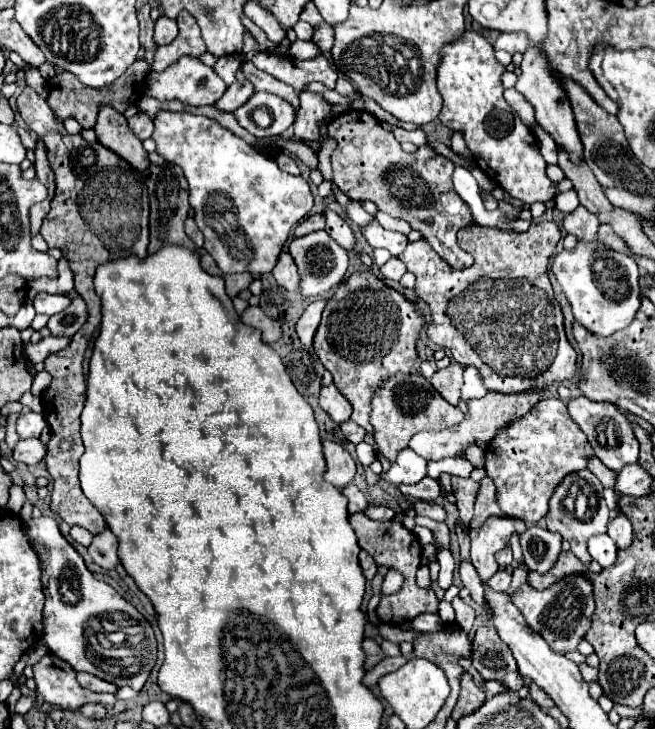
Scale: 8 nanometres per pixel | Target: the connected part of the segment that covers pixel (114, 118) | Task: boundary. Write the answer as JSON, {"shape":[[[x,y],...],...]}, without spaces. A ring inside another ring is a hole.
{"shape":[[[112,105],[100,107],[94,131],[96,131],[98,143],[102,143],[110,151],[118,153],[134,169],[144,171],[150,165],[148,153],[142,149],[142,141],[128,129],[126,117],[122,113],[118,113]]]}

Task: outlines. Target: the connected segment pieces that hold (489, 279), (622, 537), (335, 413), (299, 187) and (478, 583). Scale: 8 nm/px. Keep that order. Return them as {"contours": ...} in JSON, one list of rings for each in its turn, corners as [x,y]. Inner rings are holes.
{"contours":[[[[540,221],[540,223],[532,223],[532,227],[524,233],[514,233],[514,231],[502,231],[502,229],[494,229],[494,227],[482,227],[478,223],[470,223],[466,227],[462,227],[458,231],[458,245],[460,249],[464,249],[466,253],[470,253],[474,257],[474,265],[470,269],[452,269],[444,259],[440,259],[440,255],[428,245],[425,239],[420,239],[414,242],[408,243],[408,247],[404,249],[404,253],[400,255],[400,261],[406,263],[408,271],[416,275],[416,295],[420,299],[424,299],[428,305],[430,305],[430,311],[432,311],[432,323],[426,327],[426,333],[428,337],[440,345],[440,347],[448,347],[454,361],[460,363],[460,365],[474,365],[480,375],[482,375],[482,383],[486,385],[488,391],[506,391],[506,393],[524,393],[524,391],[546,391],[552,383],[562,383],[562,381],[568,381],[568,379],[574,379],[576,377],[576,351],[572,349],[572,345],[568,343],[566,339],[566,331],[564,331],[564,319],[562,319],[562,311],[560,311],[560,305],[558,301],[554,299],[554,291],[552,291],[552,285],[550,285],[550,279],[548,279],[548,265],[550,265],[550,259],[554,255],[554,249],[556,245],[560,243],[562,239],[562,231],[558,229],[558,225],[554,221]]],[[[616,515],[610,523],[608,523],[608,535],[614,539],[614,543],[620,547],[620,549],[626,549],[630,547],[632,543],[632,523],[628,521],[626,515]]],[[[328,385],[328,387],[322,387],[320,391],[320,407],[332,417],[332,421],[336,423],[344,423],[350,419],[352,415],[352,407],[350,407],[350,401],[338,391],[338,387],[334,385]]],[[[162,109],[154,117],[152,139],[156,141],[158,155],[182,167],[190,185],[190,205],[194,209],[194,221],[204,233],[204,249],[212,255],[216,265],[224,273],[262,275],[272,271],[278,253],[282,251],[282,245],[290,235],[292,225],[296,225],[314,205],[308,183],[300,175],[294,177],[280,171],[274,159],[268,159],[266,155],[254,151],[252,145],[248,145],[246,141],[242,141],[208,117]]],[[[462,561],[462,565],[460,565],[460,579],[462,579],[464,587],[470,589],[470,597],[472,597],[472,599],[488,613],[488,617],[490,617],[490,609],[488,609],[488,603],[486,603],[486,597],[484,597],[484,583],[482,583],[482,579],[478,577],[478,573],[476,573],[476,569],[472,567],[470,561]]]]}

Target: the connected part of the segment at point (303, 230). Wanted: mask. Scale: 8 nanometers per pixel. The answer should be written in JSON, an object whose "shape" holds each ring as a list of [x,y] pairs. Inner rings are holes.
{"shape":[[[310,215],[306,221],[302,221],[296,229],[294,229],[294,235],[296,237],[302,237],[302,235],[308,235],[308,233],[314,233],[314,231],[320,231],[324,229],[324,215]]]}

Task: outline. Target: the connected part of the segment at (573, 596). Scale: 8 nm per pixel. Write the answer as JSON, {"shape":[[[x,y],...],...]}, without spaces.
{"shape":[[[582,573],[566,575],[564,579],[556,581],[544,591],[536,591],[530,585],[522,585],[514,595],[512,603],[520,609],[526,623],[532,631],[540,633],[544,641],[556,653],[568,653],[578,647],[584,639],[586,631],[590,629],[590,617],[594,613],[594,591],[590,587],[590,579]]]}

